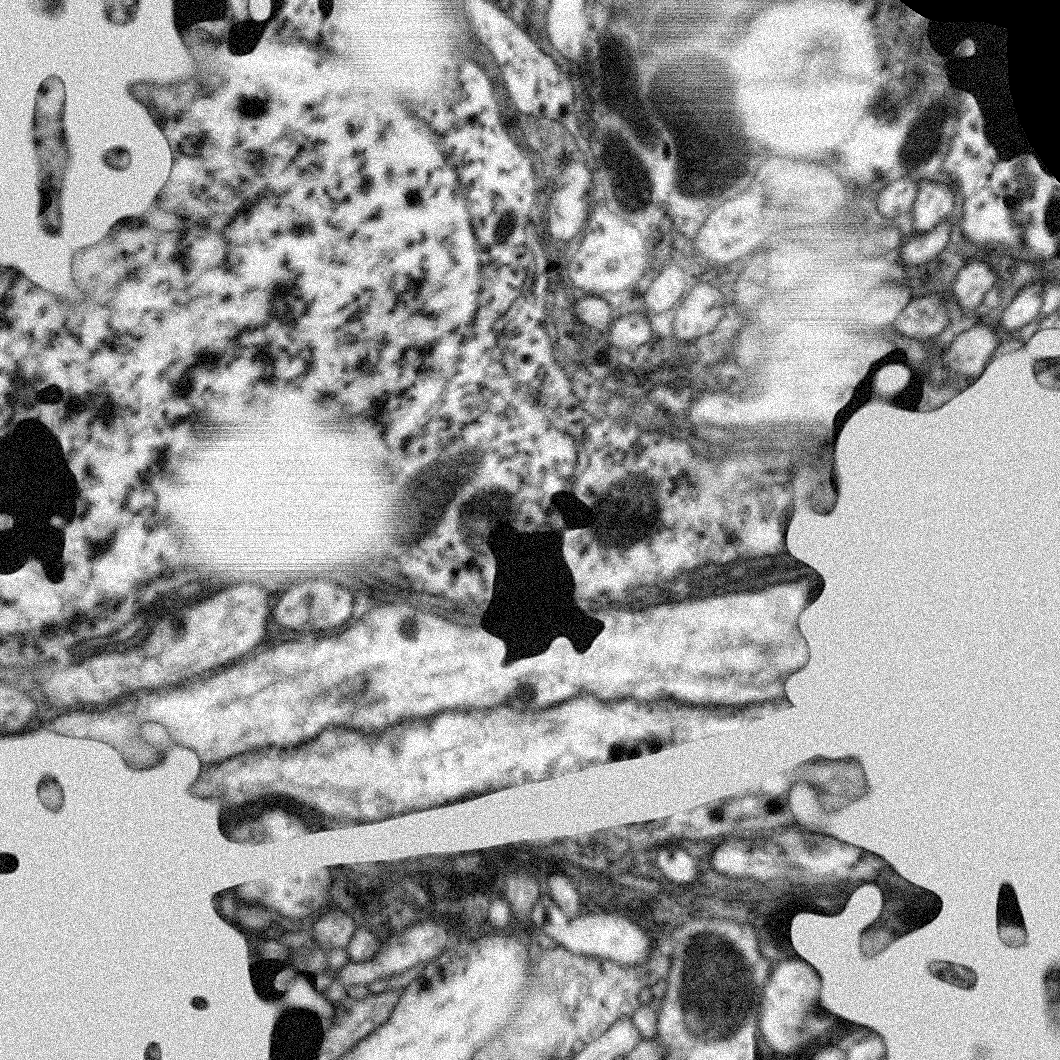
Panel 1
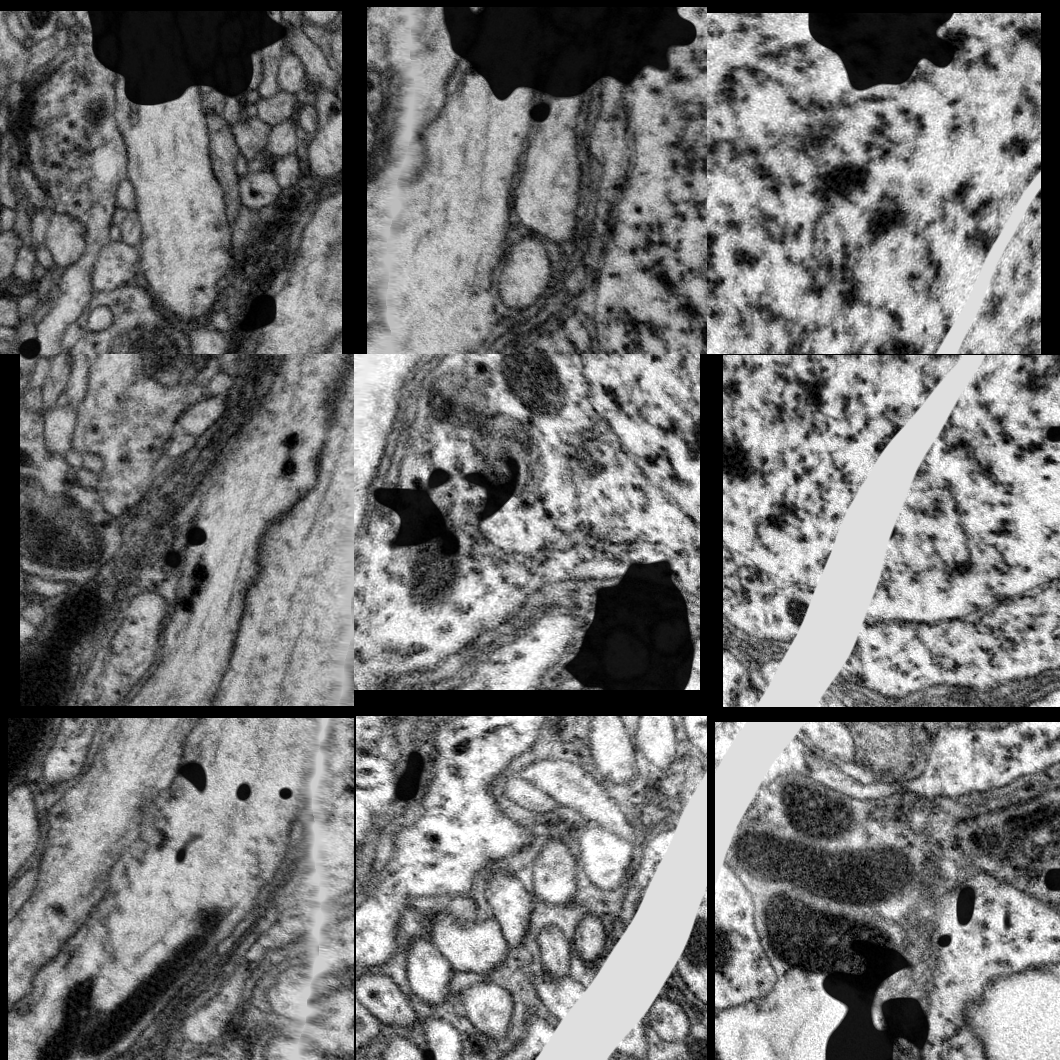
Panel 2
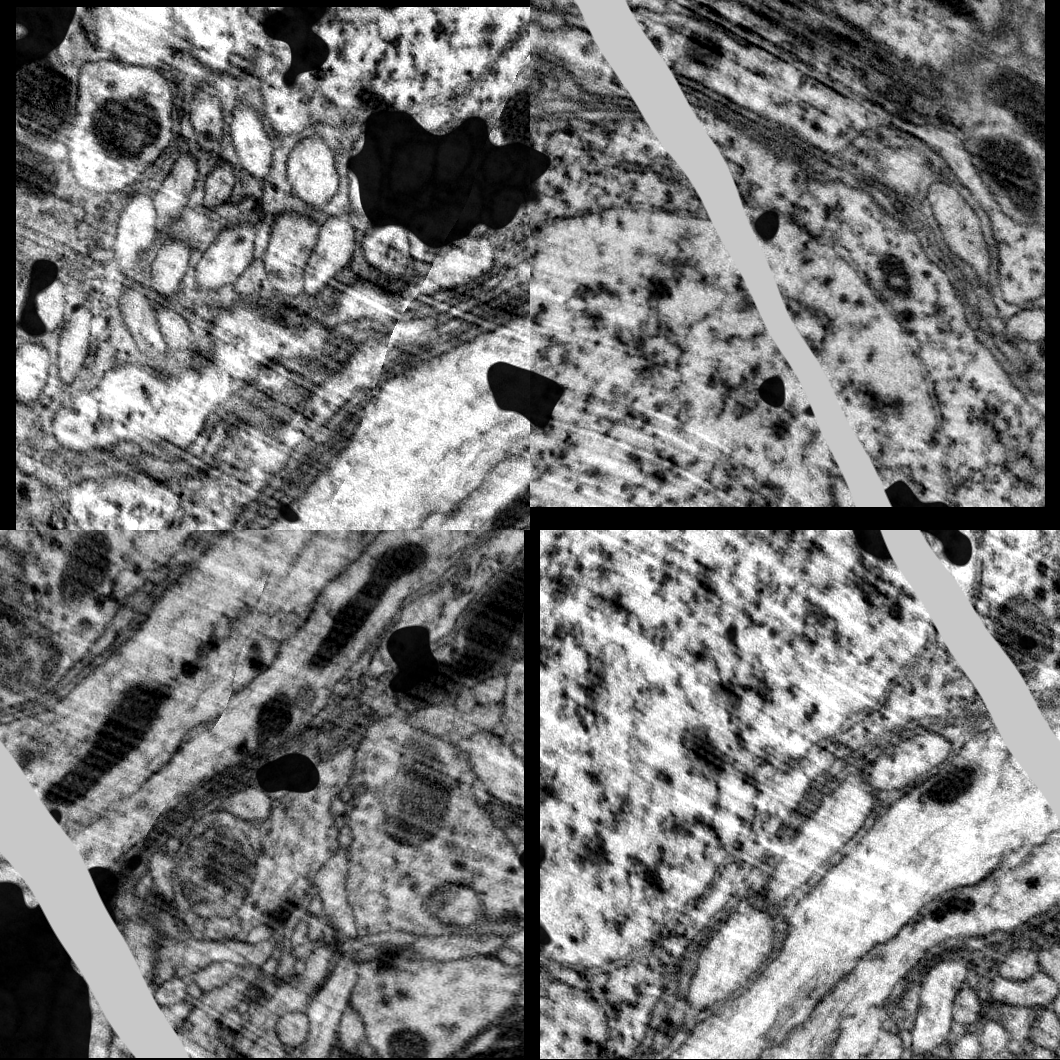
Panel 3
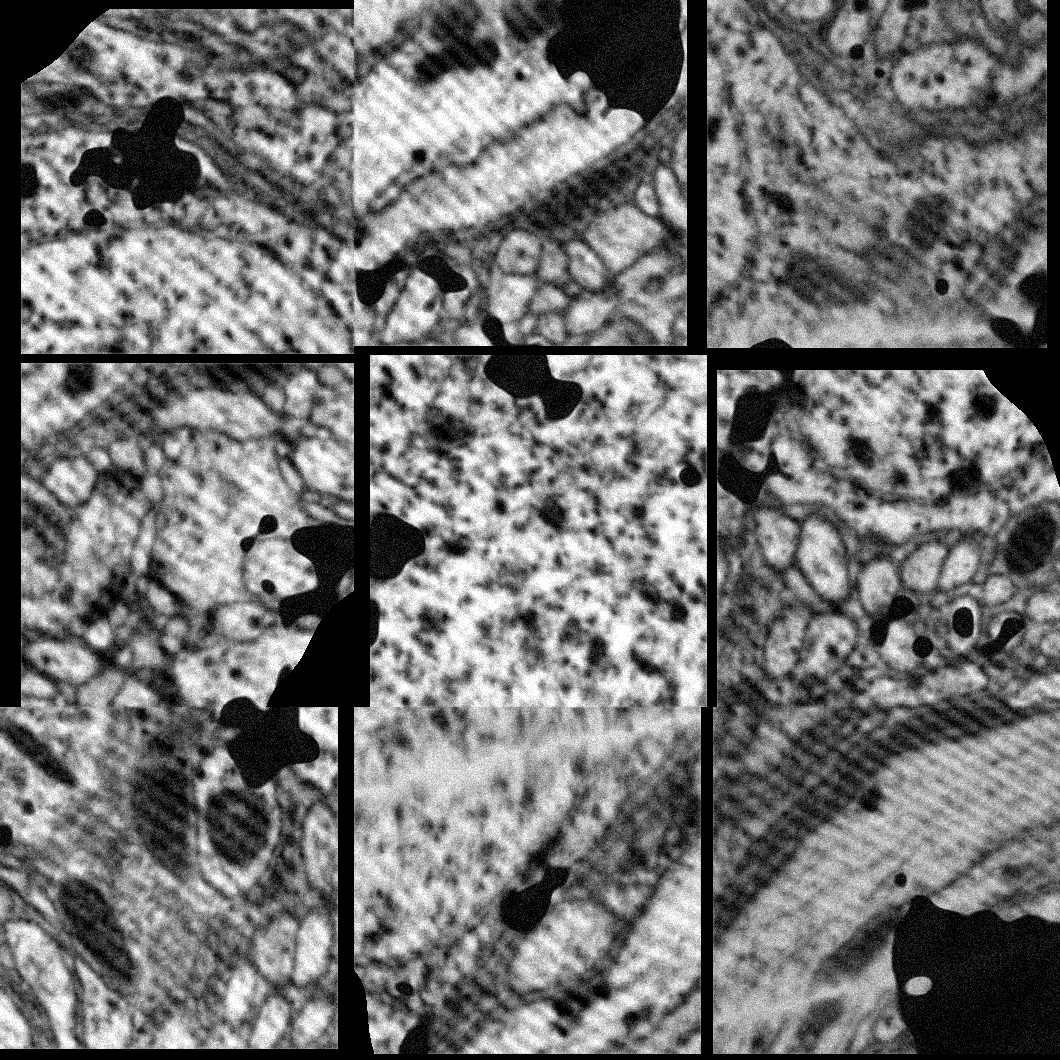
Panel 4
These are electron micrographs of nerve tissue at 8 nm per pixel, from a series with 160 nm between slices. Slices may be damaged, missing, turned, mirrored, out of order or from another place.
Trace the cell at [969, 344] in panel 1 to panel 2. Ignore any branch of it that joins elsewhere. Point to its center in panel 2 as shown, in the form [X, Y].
[429, 975]

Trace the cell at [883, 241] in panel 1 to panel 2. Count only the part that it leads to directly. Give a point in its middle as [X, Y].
[589, 936]

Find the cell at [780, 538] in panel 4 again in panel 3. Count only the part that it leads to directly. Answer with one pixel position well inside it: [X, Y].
[251, 144]

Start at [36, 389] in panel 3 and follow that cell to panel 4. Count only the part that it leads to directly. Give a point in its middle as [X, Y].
[851, 26]

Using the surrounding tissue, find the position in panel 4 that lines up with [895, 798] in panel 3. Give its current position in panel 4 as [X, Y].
[384, 37]

